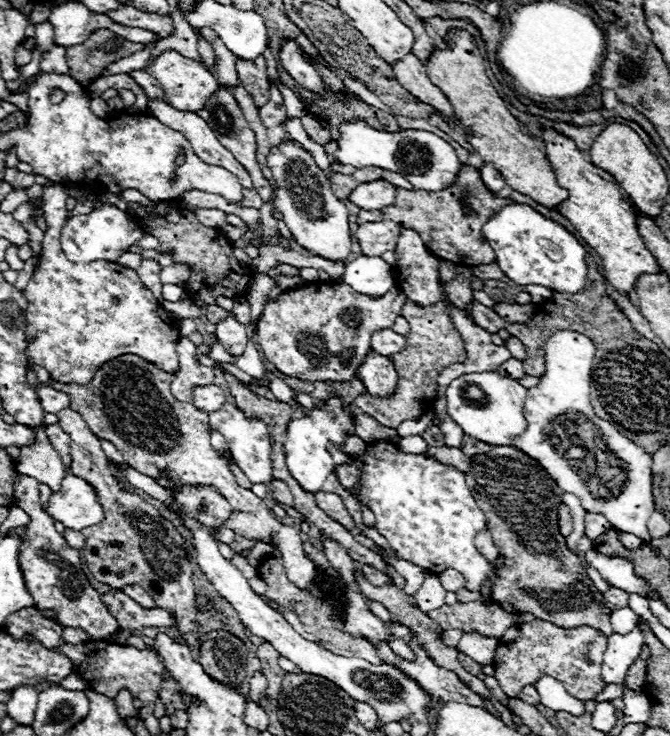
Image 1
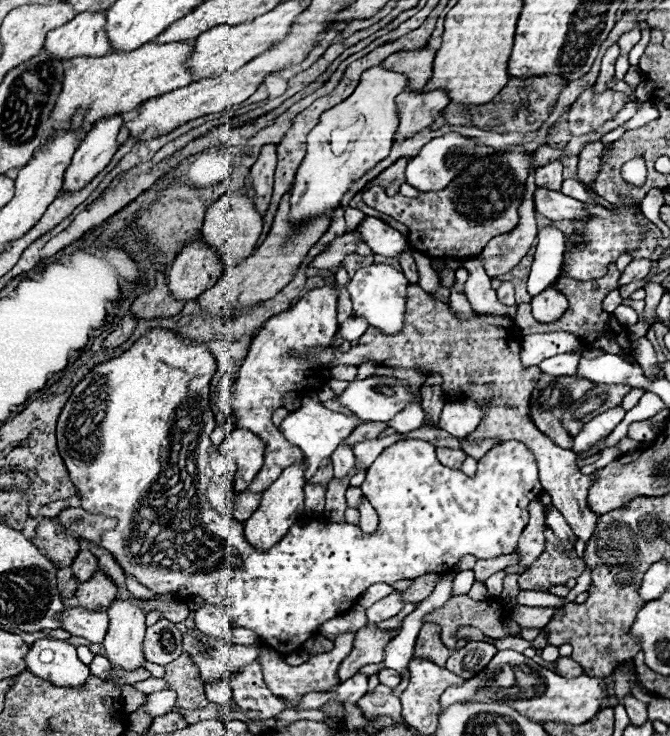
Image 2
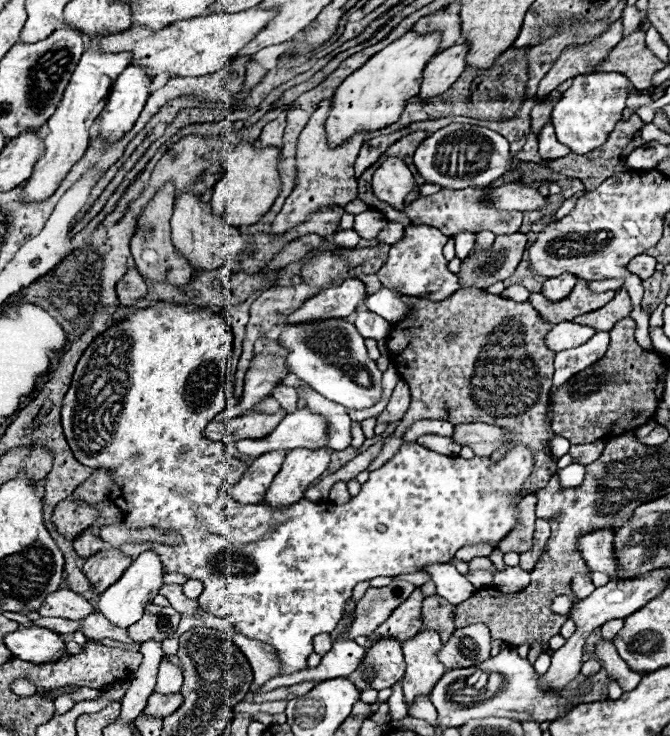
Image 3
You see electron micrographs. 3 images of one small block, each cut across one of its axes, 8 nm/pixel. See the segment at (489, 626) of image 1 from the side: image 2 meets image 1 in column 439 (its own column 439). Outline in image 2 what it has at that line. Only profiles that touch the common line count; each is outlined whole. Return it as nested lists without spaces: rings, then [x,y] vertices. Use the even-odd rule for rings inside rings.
[[[466,594],[452,596],[444,608],[434,610],[424,618],[424,622],[436,622],[442,628],[442,640],[444,644],[454,650],[456,648],[456,632],[462,626],[474,626],[480,628],[490,638],[504,638],[512,636],[504,624],[508,620],[506,610],[500,610],[494,606],[494,600],[472,600]]]

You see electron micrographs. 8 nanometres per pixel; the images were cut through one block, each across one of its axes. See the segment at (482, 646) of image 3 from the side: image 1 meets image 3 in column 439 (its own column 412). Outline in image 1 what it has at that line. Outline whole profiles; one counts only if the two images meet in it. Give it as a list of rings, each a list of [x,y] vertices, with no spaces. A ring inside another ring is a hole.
[[[392,640],[390,646],[392,646],[392,650],[394,650],[398,656],[402,656],[402,658],[406,658],[406,660],[412,660],[412,658],[414,658],[414,652],[412,652],[412,648],[410,648],[406,642],[402,642],[402,640]]]

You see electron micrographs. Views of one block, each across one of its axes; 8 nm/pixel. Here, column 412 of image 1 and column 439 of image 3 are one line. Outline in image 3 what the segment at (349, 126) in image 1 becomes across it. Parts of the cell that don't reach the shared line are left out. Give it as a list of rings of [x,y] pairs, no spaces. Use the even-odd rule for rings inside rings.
[[[450,124],[428,136],[416,150],[416,170],[426,182],[442,188],[462,190],[468,186],[490,186],[506,170],[510,170],[510,144],[494,130],[478,128],[470,124]]]

